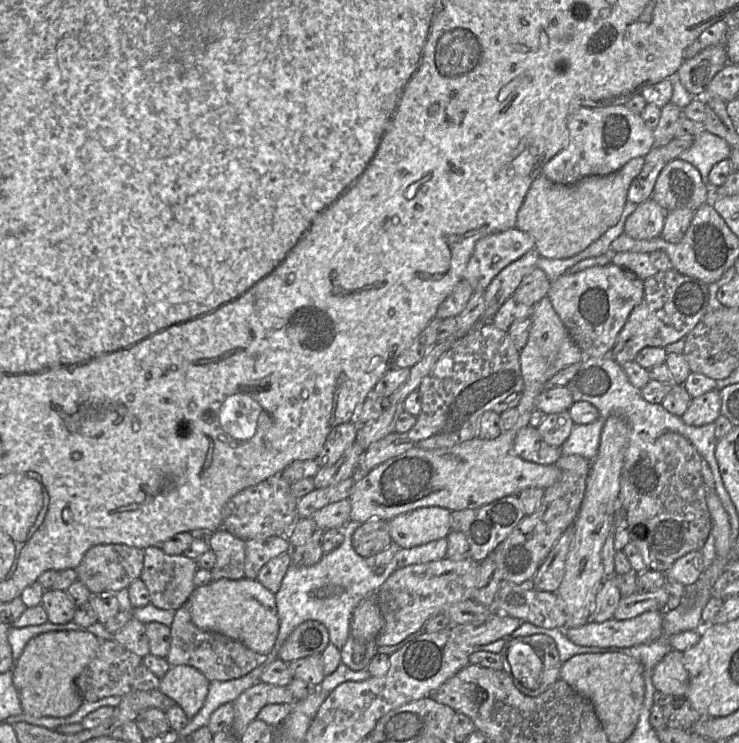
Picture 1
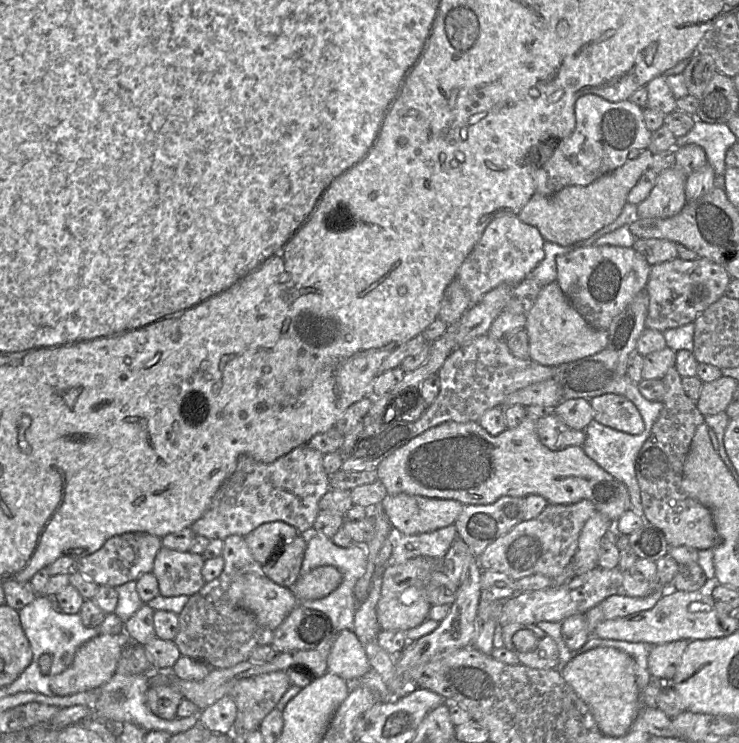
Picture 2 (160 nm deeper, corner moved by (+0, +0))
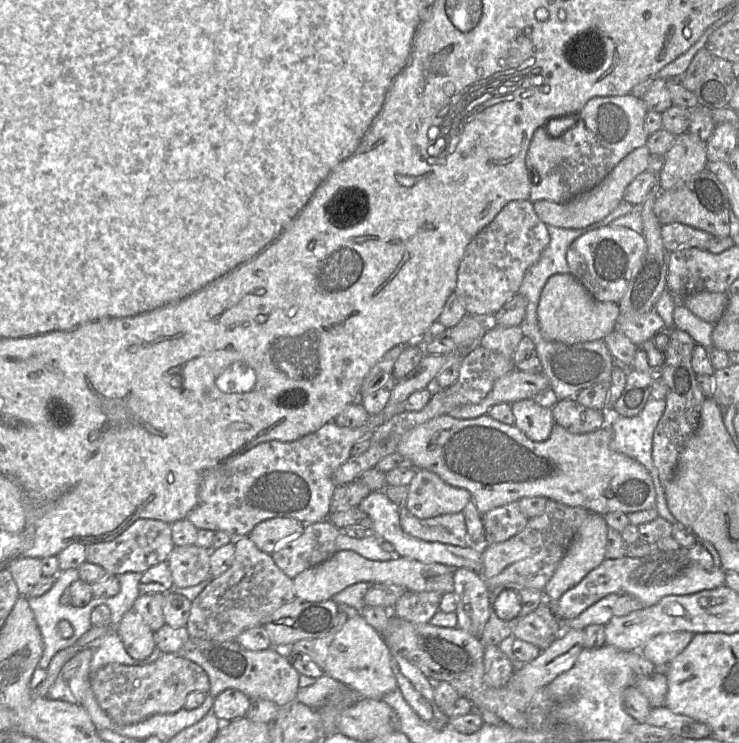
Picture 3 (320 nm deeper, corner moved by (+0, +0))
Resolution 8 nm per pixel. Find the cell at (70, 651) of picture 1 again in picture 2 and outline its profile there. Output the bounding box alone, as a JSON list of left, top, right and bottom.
[50,634,127,696]

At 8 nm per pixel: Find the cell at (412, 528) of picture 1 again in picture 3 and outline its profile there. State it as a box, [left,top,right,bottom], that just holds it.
[406,469,472,519]

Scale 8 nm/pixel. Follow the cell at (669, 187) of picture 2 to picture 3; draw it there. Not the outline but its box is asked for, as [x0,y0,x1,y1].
[657,132,707,192]

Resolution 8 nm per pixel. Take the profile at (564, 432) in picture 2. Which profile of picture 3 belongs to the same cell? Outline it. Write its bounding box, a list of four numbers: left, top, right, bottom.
[551,398,605,434]

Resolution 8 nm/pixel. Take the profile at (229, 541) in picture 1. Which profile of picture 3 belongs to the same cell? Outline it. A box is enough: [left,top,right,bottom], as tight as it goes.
[185,535,295,641]

